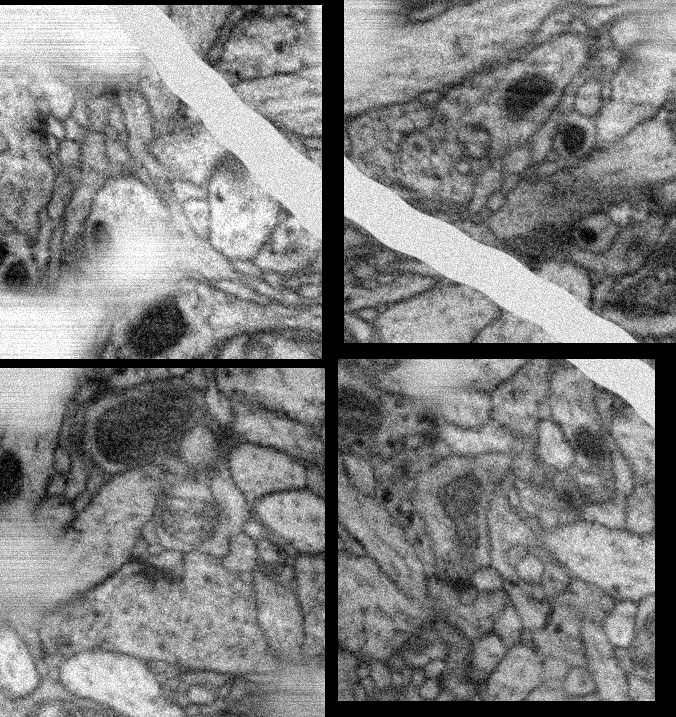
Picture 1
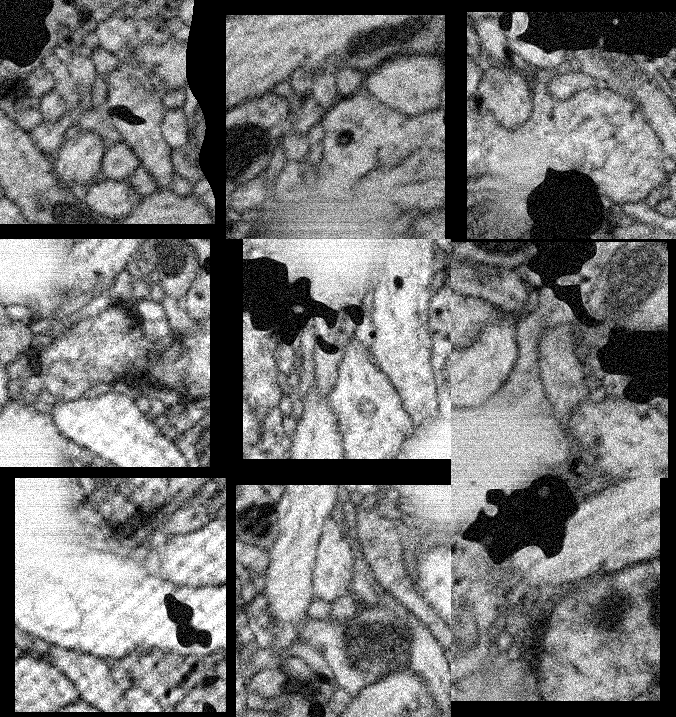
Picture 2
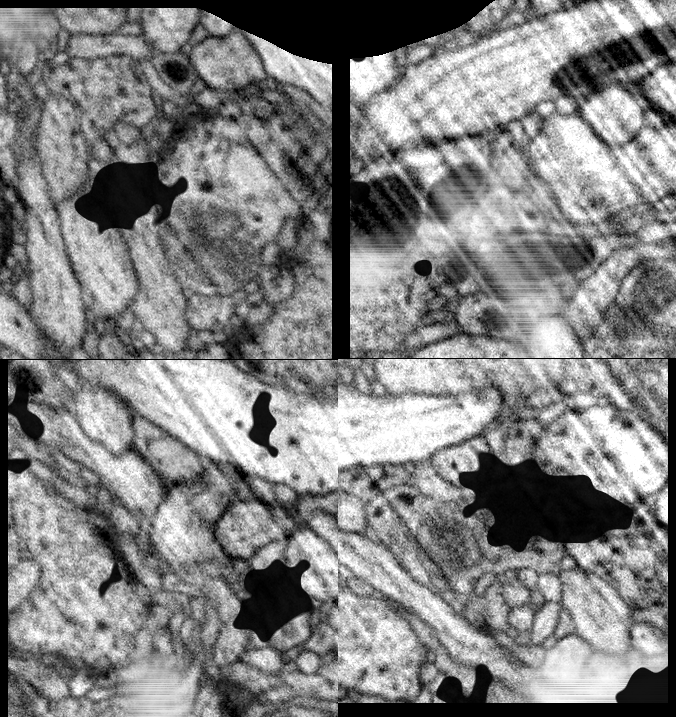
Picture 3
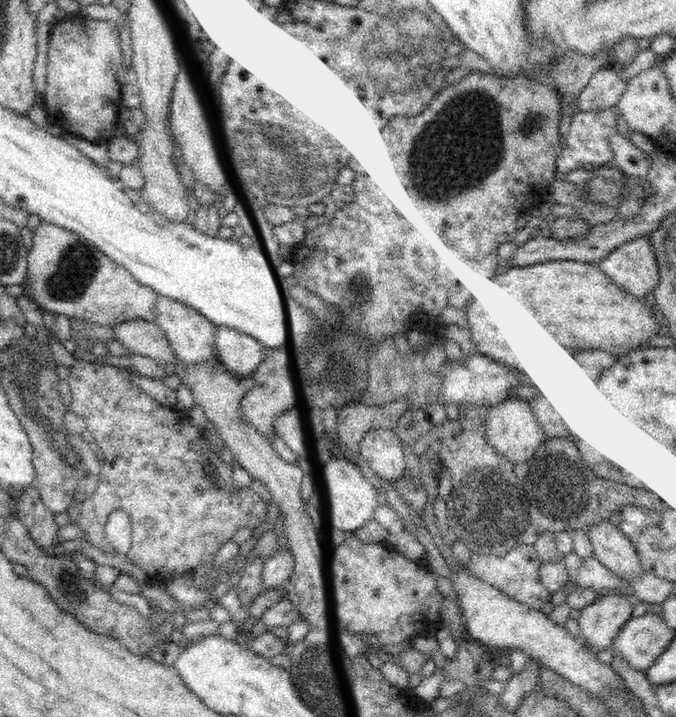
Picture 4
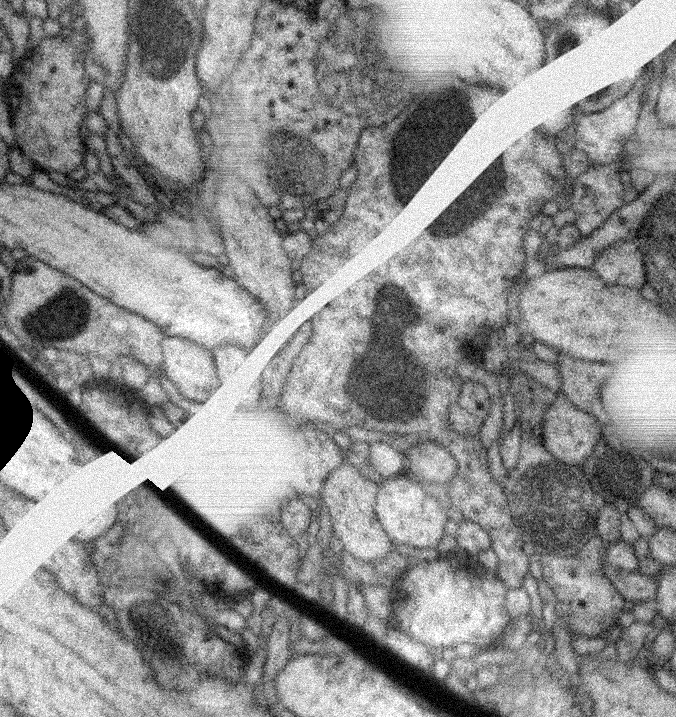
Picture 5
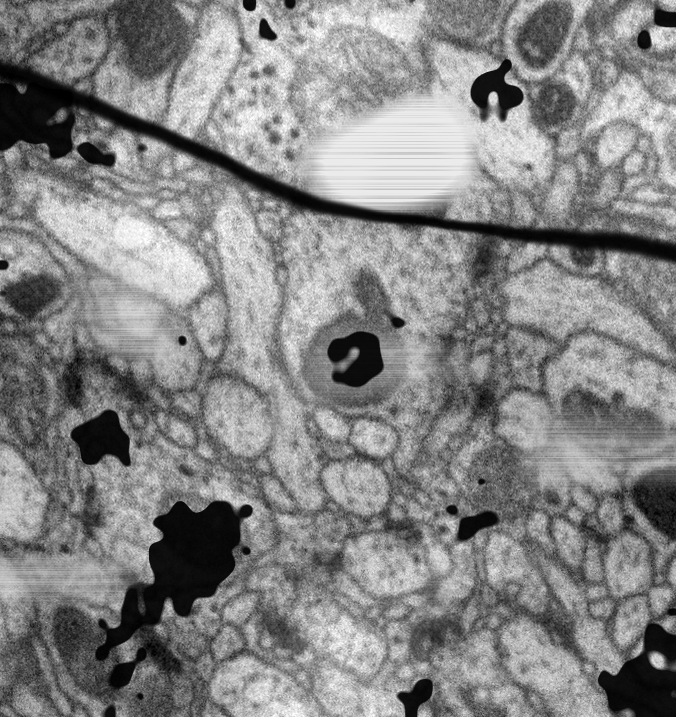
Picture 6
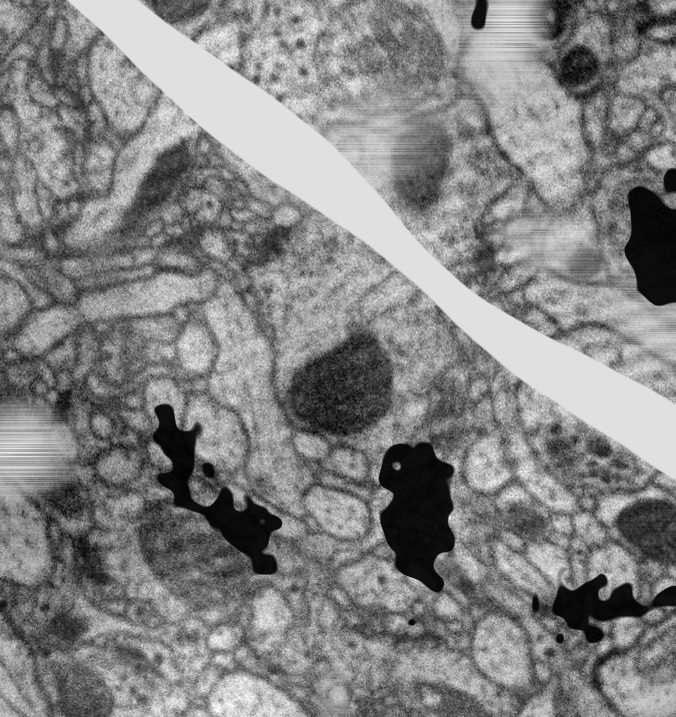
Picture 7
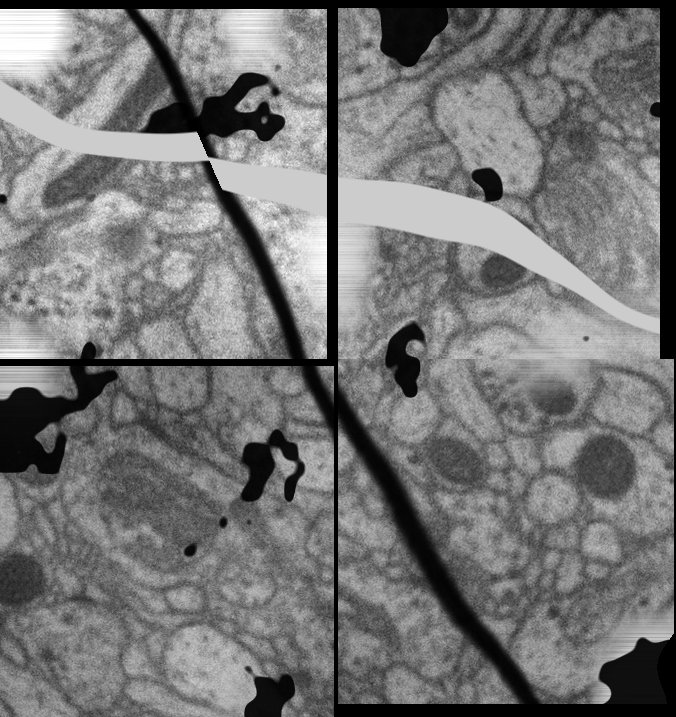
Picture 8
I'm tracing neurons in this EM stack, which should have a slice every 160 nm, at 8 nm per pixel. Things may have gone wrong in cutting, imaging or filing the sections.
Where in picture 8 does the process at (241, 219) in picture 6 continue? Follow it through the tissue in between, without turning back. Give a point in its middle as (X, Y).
(242, 410)

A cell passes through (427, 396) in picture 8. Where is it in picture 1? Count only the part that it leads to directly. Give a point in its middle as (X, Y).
(469, 409)

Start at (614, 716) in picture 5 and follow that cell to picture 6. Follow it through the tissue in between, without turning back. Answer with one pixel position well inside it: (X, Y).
(526, 649)

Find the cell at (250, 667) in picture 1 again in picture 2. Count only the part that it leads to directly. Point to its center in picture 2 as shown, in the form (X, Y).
(604, 137)

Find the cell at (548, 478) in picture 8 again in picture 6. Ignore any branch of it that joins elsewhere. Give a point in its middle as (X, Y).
(627, 562)

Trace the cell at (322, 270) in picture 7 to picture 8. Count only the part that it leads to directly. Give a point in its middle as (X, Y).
(301, 234)

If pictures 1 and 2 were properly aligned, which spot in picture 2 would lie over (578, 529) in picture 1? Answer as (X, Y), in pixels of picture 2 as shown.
(124, 33)

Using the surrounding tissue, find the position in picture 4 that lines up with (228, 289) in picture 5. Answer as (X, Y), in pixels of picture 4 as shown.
(239, 260)

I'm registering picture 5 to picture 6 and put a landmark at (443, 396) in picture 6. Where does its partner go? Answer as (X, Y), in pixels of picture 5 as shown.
(489, 414)

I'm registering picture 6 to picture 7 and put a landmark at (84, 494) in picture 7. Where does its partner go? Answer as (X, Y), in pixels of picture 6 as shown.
(97, 471)

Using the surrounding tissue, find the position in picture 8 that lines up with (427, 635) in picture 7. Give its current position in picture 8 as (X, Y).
(399, 575)

